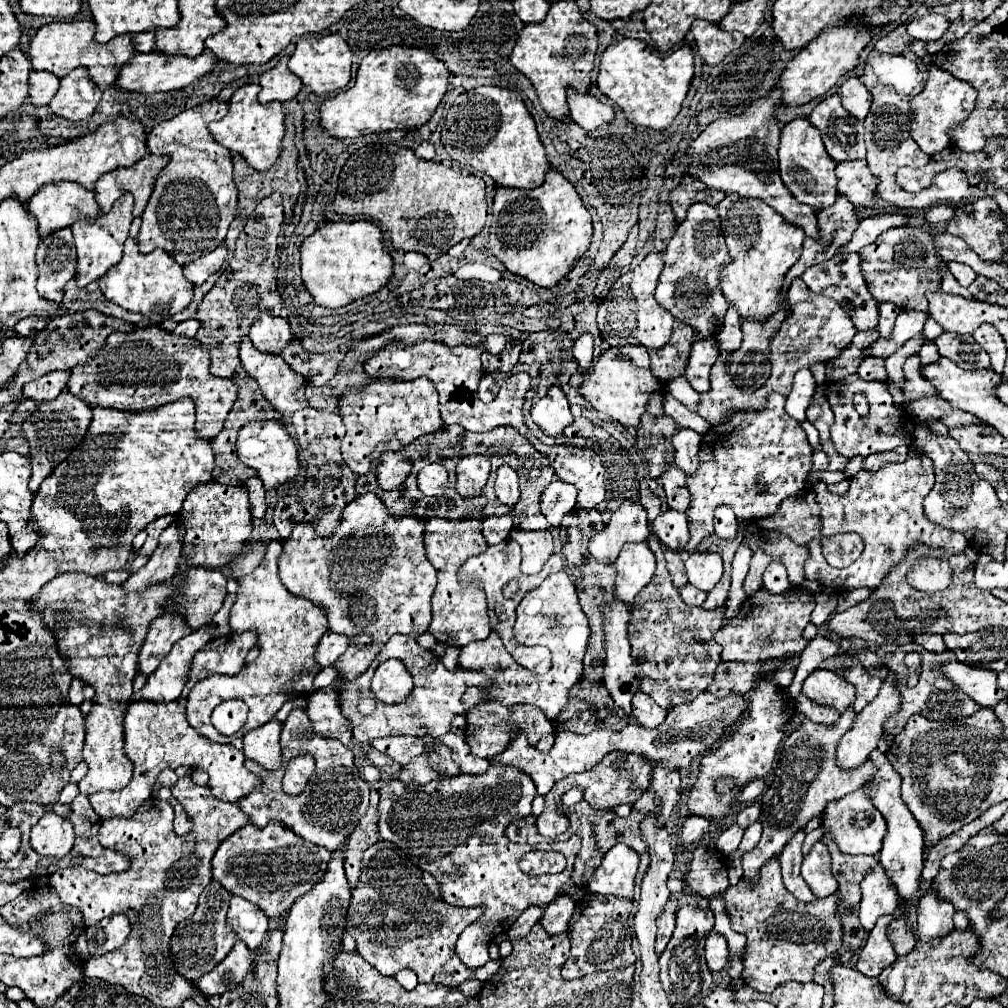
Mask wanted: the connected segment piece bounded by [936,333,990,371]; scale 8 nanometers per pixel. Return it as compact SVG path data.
M942 333L940 339L936 339L936 345L940 347L944 357L950 357L962 369L970 371L990 369L990 361L970 361L970 357L976 357L976 343L970 337L962 337L956 333Z

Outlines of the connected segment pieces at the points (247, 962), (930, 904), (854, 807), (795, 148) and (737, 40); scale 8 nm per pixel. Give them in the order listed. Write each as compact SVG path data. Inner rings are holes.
M238 941L234 945L234 951L218 967L214 967L208 975L194 983L204 995L220 997L226 991L238 987L244 981L244 977L252 971L252 967L254 967L252 951L242 941Z
M928 889L918 899L918 929L916 935L920 941L928 941L934 937L948 935L954 929L952 915L954 905L948 901L942 901L932 889Z
M860 787L840 801L828 803L822 813L822 827L832 835L840 851L848 855L876 855L882 849L882 839L886 835L886 821L870 799L866 799L866 787Z
M794 119L790 121L784 129L782 129L782 137L780 137L780 177L784 181L784 185L788 187L788 191L796 197L796 201L810 205L814 211L822 211L830 205L836 203L836 163L830 159L830 155L826 155L824 143L818 135L818 131L814 131L814 127L810 127L808 119Z
M696 19L692 23L692 35L696 41L696 49L700 53L700 57L704 59L704 63L708 65L718 65L728 53L732 53L734 49L738 49L746 37L734 33L726 33L722 31L718 25Z

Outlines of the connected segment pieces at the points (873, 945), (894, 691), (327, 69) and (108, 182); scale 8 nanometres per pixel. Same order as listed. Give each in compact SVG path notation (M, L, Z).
M898 895L898 909L892 913L892 915L882 915L874 929L870 931L868 939L866 939L866 945L858 957L858 963L856 963L856 969L866 975L866 977L878 977L886 967L890 967L894 961L896 961L896 953L892 949L892 943L888 941L888 927L890 923L904 915L906 911L906 905L902 901L902 897Z
M890 671L888 677L886 677L884 683L882 683L882 689L880 689L878 697L876 697L870 705L866 705L866 707L856 715L852 729L846 731L844 737L840 739L840 743L838 743L838 753L836 753L836 765L838 765L840 769L856 769L856 767L860 767L860 765L868 759L868 755L878 747L878 739L880 739L882 733L884 733L884 721L900 709L900 703L902 703L902 695L900 695L900 691L898 691L896 673Z
M324 35L318 39L300 39L288 63L290 71L302 79L302 83L316 95L334 93L346 89L350 83L350 67L352 67L352 53L348 43L338 35Z
M148 153L132 167L114 169L114 171L106 173L102 179L98 179L94 193L96 193L100 213L108 213L112 203L120 195L132 193L136 199L134 217L140 217L148 205L156 177L166 167L166 163L168 163L166 157L156 157L156 155Z

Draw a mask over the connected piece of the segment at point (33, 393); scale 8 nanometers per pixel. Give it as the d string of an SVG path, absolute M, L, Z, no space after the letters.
M54 371L50 375L44 375L42 379L30 381L24 387L24 397L32 399L36 403L52 401L52 399L56 399L66 389L68 375L70 375L70 371Z

